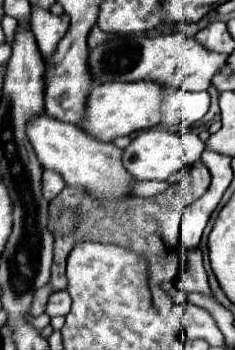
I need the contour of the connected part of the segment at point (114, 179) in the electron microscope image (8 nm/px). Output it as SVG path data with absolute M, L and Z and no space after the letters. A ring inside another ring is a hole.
M46 112L34 116L26 124L26 136L42 168L60 172L68 186L82 186L86 192L90 192L96 198L122 198L130 194L132 176L124 172L124 166L120 164L122 150L116 148L112 142L100 142L94 136L86 134L80 126L60 122L48 116Z

